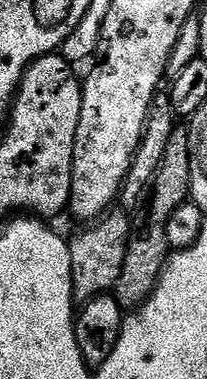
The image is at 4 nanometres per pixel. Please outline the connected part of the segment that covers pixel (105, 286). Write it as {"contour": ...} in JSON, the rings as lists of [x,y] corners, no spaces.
{"contour":[[[114,208],[93,224],[82,228],[75,238],[69,239],[75,303],[85,304],[113,291],[116,280],[120,280],[120,272],[124,272],[124,256],[128,256],[131,225],[131,215]]]}

